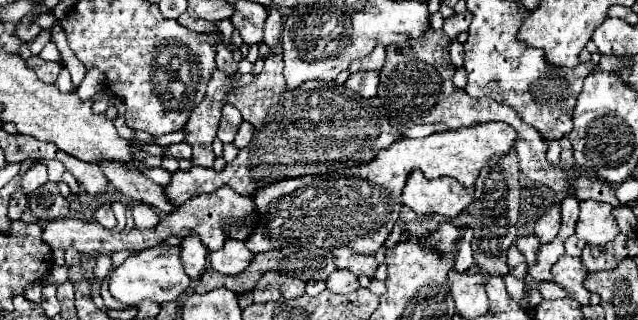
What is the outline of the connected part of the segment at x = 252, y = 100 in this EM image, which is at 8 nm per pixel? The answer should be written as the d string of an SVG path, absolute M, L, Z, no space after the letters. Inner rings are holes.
M270 54L264 60L264 70L246 86L228 92L228 104L242 112L242 118L254 126L254 136L236 156L236 166L228 164L222 172L204 166L192 166L188 172L172 172L172 182L164 186L164 196L172 206L180 206L200 192L214 192L230 186L238 194L252 196L258 186L274 180L326 174L342 164L362 164L376 156L378 150L390 146L402 136L390 126L376 98L366 100L358 94L346 94L346 86L336 82L304 82L294 92L286 92L282 76L282 56Z

